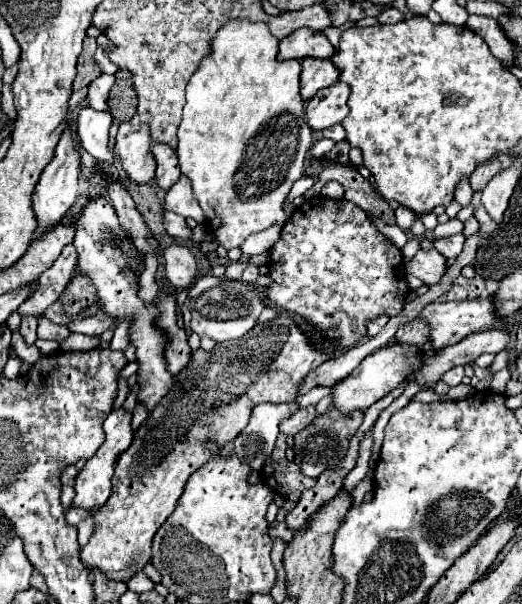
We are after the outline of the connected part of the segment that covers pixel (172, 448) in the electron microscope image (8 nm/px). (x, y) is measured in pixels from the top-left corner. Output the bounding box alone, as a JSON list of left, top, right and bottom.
[81,311,335,581]

